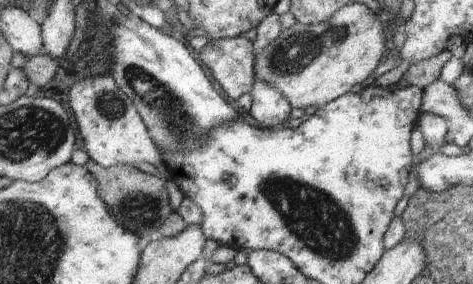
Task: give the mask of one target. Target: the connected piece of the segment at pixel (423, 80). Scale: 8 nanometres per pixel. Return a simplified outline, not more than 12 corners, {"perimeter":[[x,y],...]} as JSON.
{"perimeter":[[445,49],[430,60],[411,64],[402,76],[402,87],[426,88],[438,79],[452,58]]}

